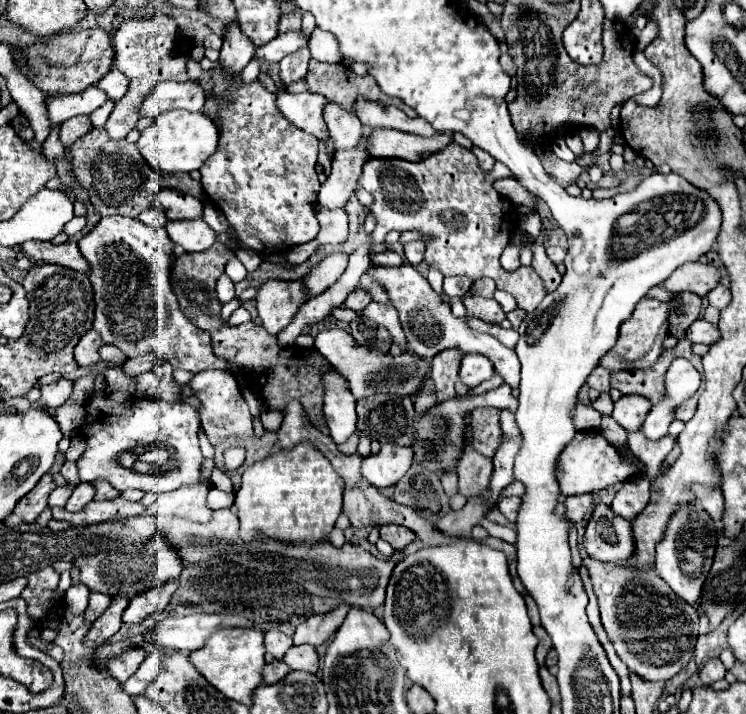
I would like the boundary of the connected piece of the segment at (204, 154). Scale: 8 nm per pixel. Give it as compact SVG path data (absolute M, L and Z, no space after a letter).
M172 110L160 114L138 138L136 142L140 154L162 172L192 172L200 170L202 164L218 148L218 130L214 122L202 112Z

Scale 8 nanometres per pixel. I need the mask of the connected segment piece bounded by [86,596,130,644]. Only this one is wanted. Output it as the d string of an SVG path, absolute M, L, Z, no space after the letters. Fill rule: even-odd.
M116 596L112 598L110 606L98 616L98 620L92 624L92 630L88 632L88 644L104 644L112 634L116 634L122 626L122 614L128 608L130 598Z

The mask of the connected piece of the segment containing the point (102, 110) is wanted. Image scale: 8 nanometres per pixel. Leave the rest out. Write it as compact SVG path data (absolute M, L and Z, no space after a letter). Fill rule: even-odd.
M108 100L104 106L96 108L96 110L90 114L90 120L92 120L94 128L104 128L104 126L106 126L106 120L108 120L108 116L110 116L112 108L114 108L114 102L112 102L112 100Z

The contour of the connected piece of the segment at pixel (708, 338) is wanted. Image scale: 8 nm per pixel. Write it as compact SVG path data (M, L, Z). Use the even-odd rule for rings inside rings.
M698 318L698 320L690 326L690 342L692 342L692 344L700 342L700 344L712 346L716 340L720 340L720 330L718 330L714 324L706 322L704 318Z

